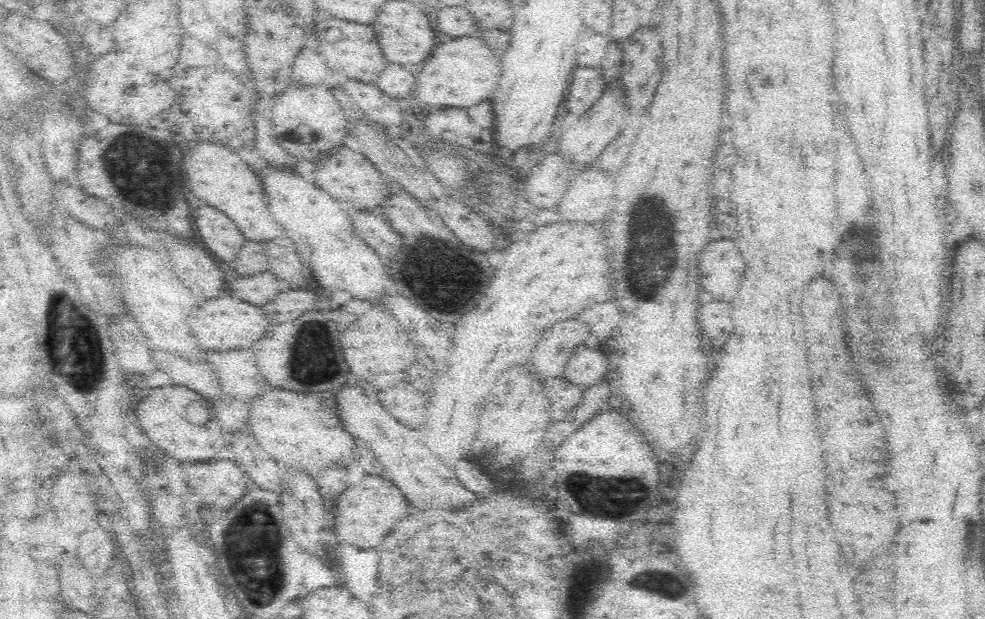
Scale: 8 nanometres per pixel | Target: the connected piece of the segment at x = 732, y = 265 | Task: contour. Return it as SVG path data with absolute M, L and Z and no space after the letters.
M714 235L710 242L699 252L698 256L700 284L714 298L732 300L732 292L736 292L740 284L740 276L744 276L744 258L732 238Z

